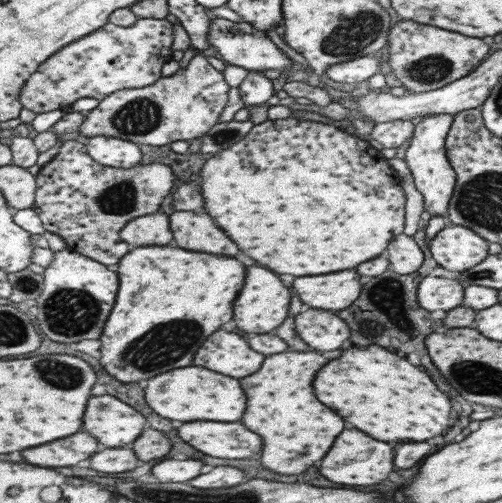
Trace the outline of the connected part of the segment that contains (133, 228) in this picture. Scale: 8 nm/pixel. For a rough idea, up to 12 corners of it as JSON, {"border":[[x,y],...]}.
{"border":[[170,215],[133,219],[121,239],[133,247],[171,245]]}

